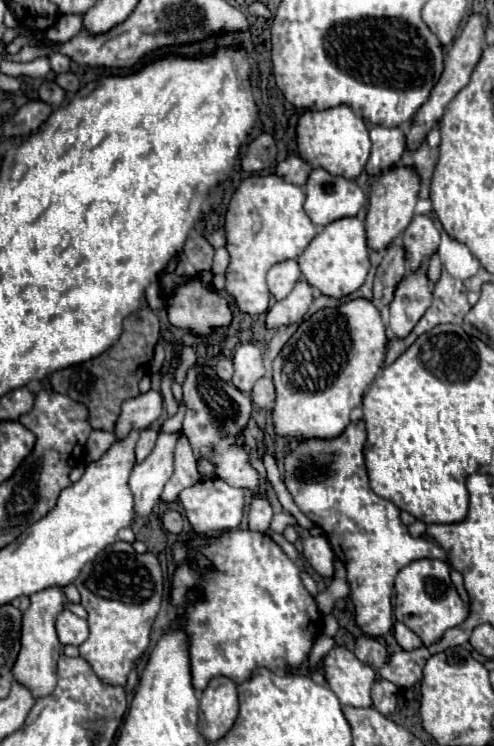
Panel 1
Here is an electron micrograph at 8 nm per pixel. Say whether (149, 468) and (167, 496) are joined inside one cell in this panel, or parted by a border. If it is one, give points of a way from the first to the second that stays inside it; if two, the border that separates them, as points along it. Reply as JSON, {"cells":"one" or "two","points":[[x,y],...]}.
{"cells":"two","points":[[161,504],[160,499],[163,488],[174,472],[174,449],[176,448],[177,440],[180,440],[181,434]]}

